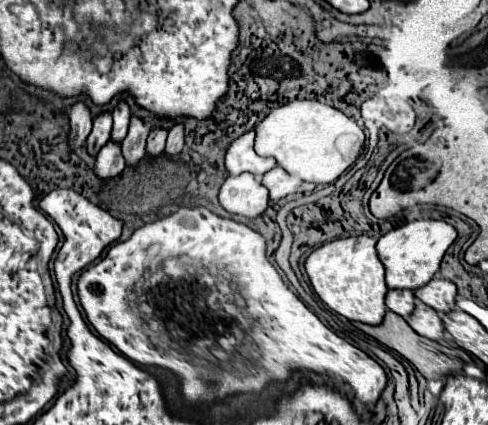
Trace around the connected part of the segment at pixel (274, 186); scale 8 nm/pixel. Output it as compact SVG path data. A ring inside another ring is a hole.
M274 166L270 172L266 172L262 184L270 190L270 200L278 200L296 192L312 192L316 188L310 182L304 182L300 178L294 178L292 174L286 174L286 170L282 170L280 166Z

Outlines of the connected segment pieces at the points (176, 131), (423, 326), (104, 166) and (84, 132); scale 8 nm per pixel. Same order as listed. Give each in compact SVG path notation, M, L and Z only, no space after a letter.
M174 124L170 128L170 134L168 134L168 142L166 142L166 154L180 154L184 148L184 124Z
M416 300L416 310L414 314L408 318L408 324L420 334L426 336L430 340L440 342L444 338L444 324L438 316L438 312L434 312L430 306L426 306L424 302Z
M108 142L96 156L96 174L100 178L112 178L118 176L126 166L126 160L122 158L122 146L120 142Z
M76 102L70 108L70 148L78 150L92 130L92 114L84 102Z

